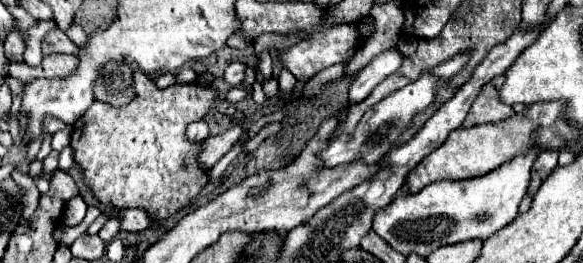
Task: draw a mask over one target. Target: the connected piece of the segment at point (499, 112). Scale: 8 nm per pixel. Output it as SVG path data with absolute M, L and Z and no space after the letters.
M497 76L481 88L477 100L471 104L471 110L463 122L465 128L485 124L485 122L499 122L499 120L505 120L515 114L513 108L507 106L505 102L501 102L497 96L503 80L505 80L505 76Z

